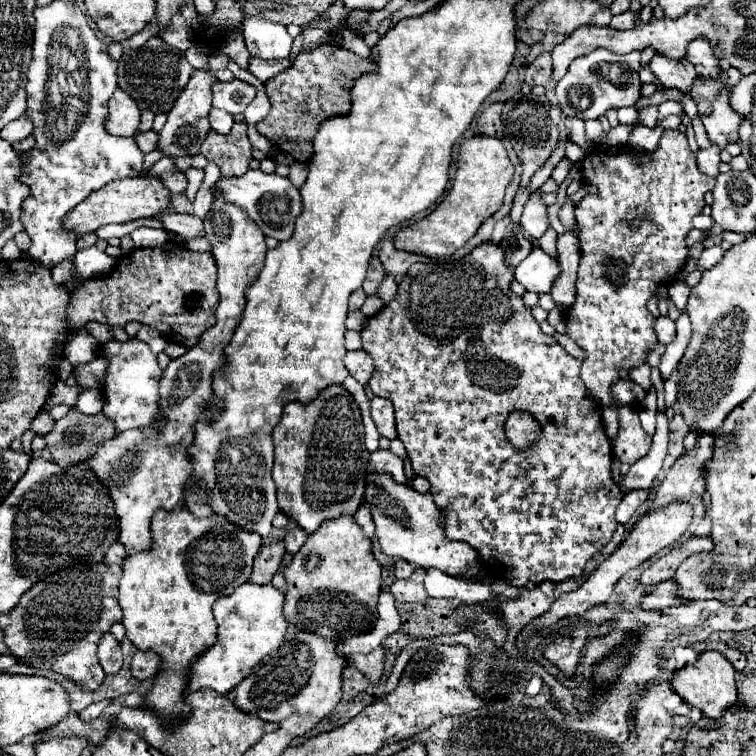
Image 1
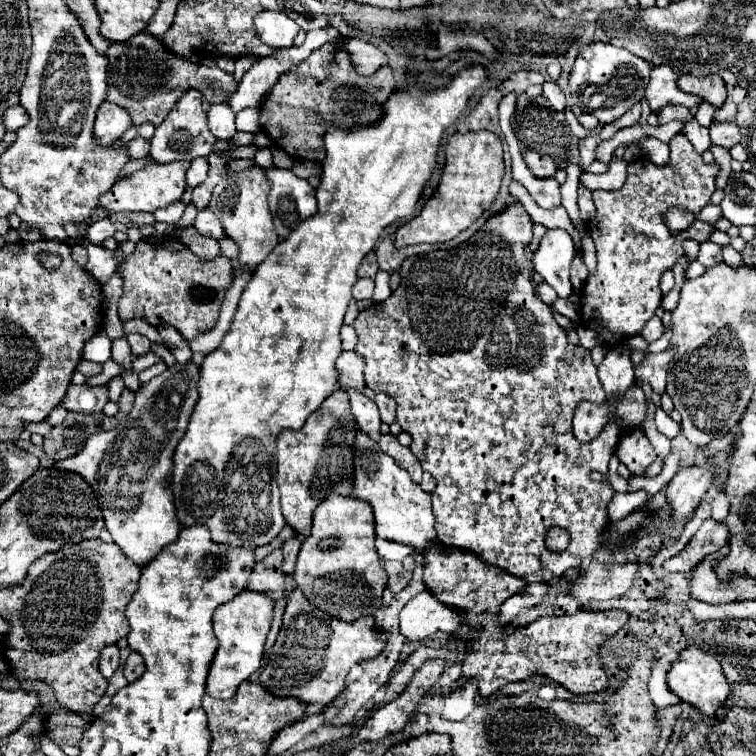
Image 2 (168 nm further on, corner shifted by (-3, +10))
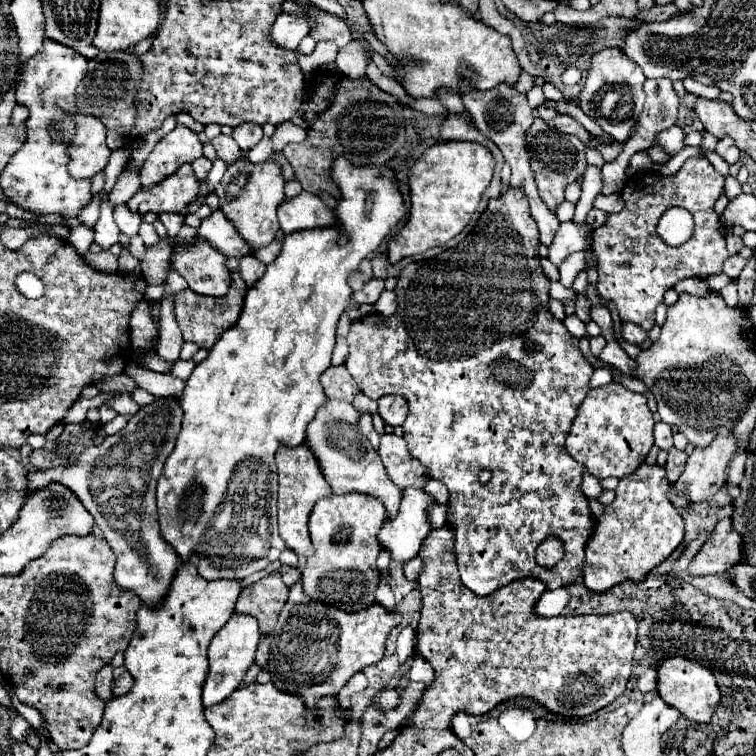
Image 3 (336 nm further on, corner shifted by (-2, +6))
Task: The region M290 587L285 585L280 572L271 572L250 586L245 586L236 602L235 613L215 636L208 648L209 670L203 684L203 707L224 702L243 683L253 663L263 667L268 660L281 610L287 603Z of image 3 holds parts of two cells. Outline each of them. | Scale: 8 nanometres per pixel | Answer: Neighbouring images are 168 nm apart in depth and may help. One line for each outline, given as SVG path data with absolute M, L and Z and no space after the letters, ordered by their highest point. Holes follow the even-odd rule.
M271 572L250 586L245 586L236 602L235 612L252 614L259 622L261 639L255 663L263 667L268 660L281 610L287 603L290 587L285 585L280 572Z
M235 612L227 624L215 633L208 648L209 670L202 690L203 707L224 702L239 688L247 670L255 663L255 654L260 639L261 632L257 618L252 614L238 614L238 612Z

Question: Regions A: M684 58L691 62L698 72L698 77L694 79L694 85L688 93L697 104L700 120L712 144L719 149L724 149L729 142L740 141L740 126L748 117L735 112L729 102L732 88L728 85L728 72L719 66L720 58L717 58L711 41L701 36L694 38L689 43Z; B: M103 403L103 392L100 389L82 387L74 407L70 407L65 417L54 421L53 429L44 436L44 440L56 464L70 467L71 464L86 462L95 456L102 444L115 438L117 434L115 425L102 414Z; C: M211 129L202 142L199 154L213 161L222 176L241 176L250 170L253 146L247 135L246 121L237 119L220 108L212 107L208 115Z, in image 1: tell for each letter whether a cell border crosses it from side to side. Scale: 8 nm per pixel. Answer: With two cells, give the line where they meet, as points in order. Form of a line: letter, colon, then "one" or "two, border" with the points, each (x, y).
A: one
B: two, border (73, 407), (86, 414), (101, 413)
C: two, border (236, 119), (232, 123), (230, 130), (225, 134), (220, 134), (211, 129)

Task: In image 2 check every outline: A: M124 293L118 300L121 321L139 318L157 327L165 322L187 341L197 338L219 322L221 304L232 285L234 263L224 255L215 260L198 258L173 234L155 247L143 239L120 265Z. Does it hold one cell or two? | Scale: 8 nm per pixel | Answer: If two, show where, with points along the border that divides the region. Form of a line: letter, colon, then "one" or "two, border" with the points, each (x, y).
A: one

